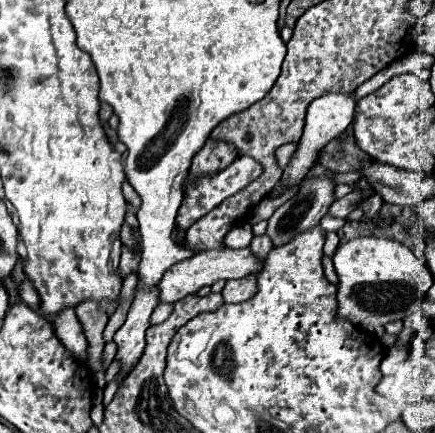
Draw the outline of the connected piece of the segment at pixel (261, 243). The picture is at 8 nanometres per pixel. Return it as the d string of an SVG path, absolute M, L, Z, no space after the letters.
M254 237L250 243L250 251L252 255L256 255L258 259L264 259L270 253L270 239L268 237Z

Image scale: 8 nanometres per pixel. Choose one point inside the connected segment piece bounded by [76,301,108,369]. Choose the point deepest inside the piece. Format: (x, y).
(93, 321)

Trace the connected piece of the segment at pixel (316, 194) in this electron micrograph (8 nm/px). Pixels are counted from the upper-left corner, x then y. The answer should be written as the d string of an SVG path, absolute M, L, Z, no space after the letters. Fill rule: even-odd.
M326 177L302 181L296 197L286 201L268 219L266 235L272 239L272 247L282 247L292 241L296 233L304 233L320 223L334 201L334 183Z

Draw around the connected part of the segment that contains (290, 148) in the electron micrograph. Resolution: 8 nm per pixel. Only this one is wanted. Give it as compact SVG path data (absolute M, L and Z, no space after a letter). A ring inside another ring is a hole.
M290 141L290 143L284 143L276 149L276 163L280 169L286 169L286 165L292 161L294 153L298 149L298 143L296 141Z

